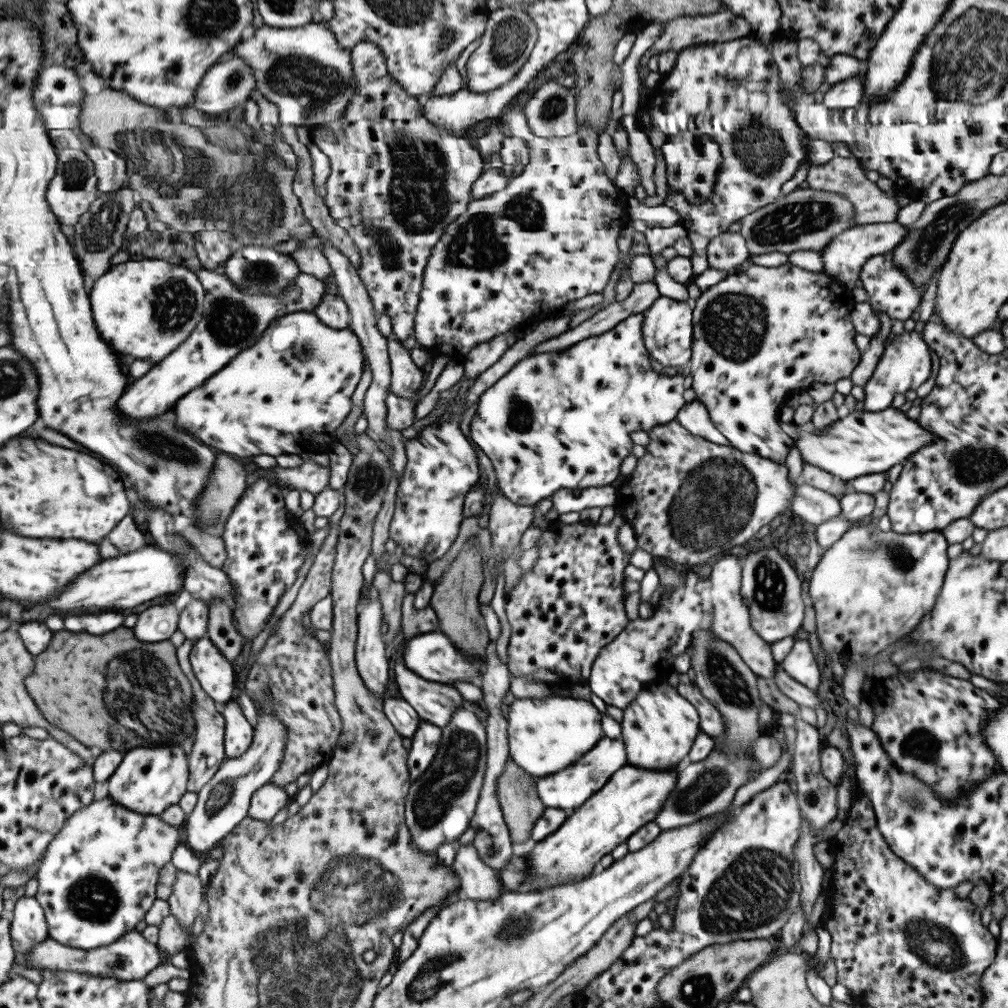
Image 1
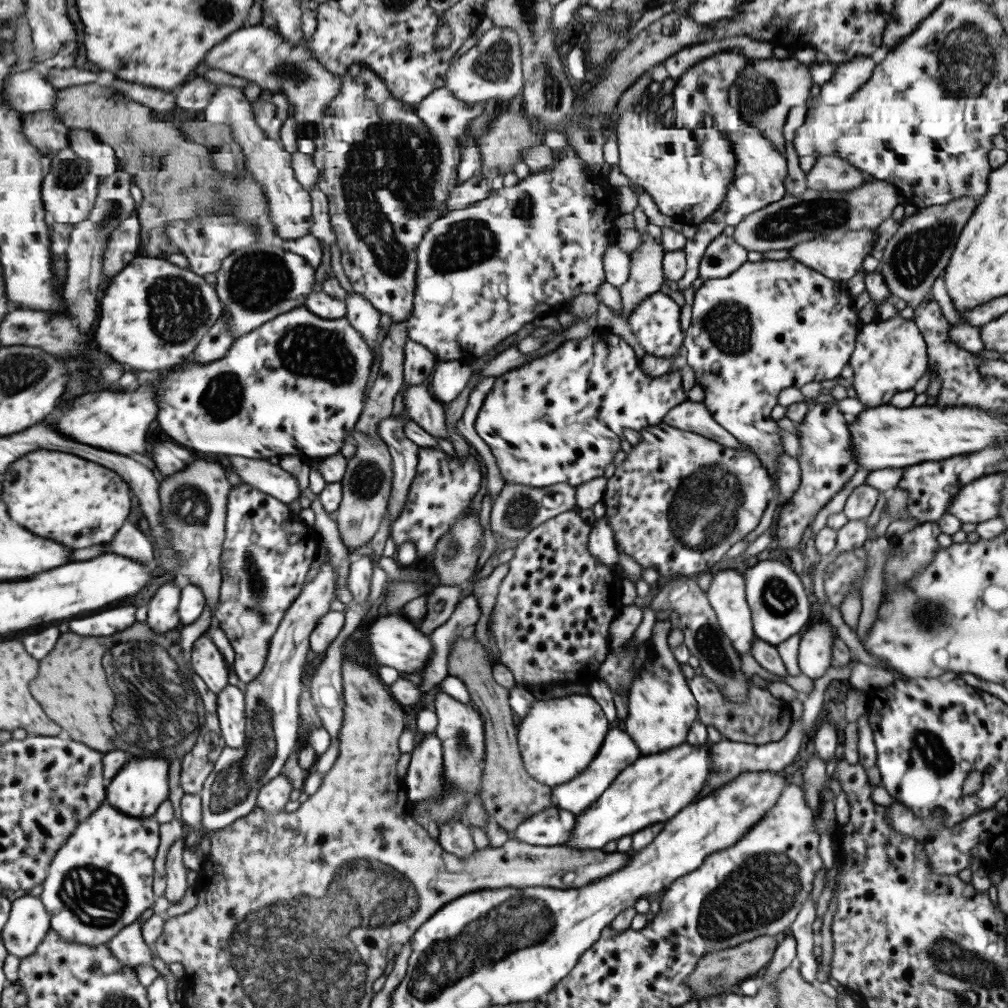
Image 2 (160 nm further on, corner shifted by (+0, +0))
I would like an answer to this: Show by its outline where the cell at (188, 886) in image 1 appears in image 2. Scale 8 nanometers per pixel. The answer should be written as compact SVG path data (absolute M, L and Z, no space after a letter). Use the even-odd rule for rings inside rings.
M179 836L166 848L165 869L166 888L164 898L170 904L177 903L187 889L186 868L183 866L181 856L184 849L183 838Z

